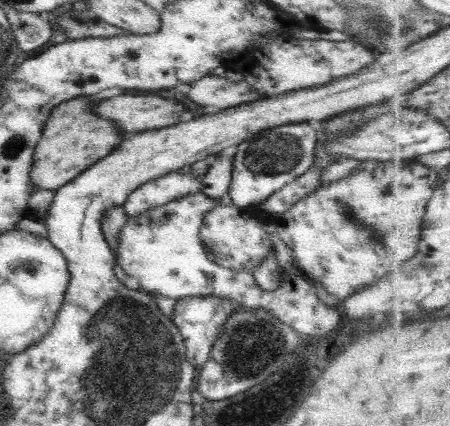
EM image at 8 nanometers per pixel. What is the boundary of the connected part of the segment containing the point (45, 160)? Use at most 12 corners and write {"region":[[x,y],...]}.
{"region":[[78,96],[42,126],[30,184],[60,189],[124,133]]}

